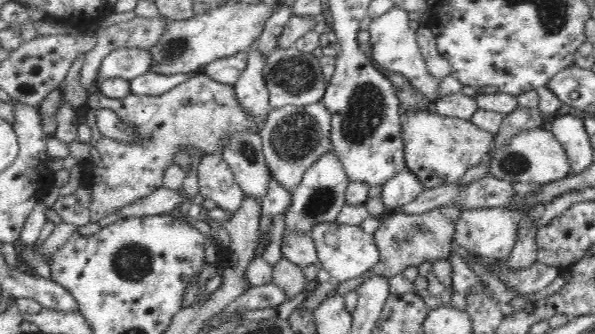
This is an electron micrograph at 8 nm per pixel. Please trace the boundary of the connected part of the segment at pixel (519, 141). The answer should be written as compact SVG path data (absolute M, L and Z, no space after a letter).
M532 128L514 135L496 151L496 155L492 155L492 161L487 163L488 174L512 183L535 181L543 185L558 181L570 174L570 160L564 146L551 131L542 128Z

